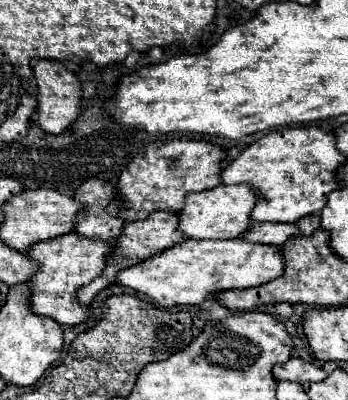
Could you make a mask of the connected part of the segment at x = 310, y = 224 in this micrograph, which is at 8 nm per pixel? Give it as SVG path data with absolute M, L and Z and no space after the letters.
M310 215L310 217L302 217L298 223L298 229L304 233L304 235L312 235L316 229L320 229L320 215Z

